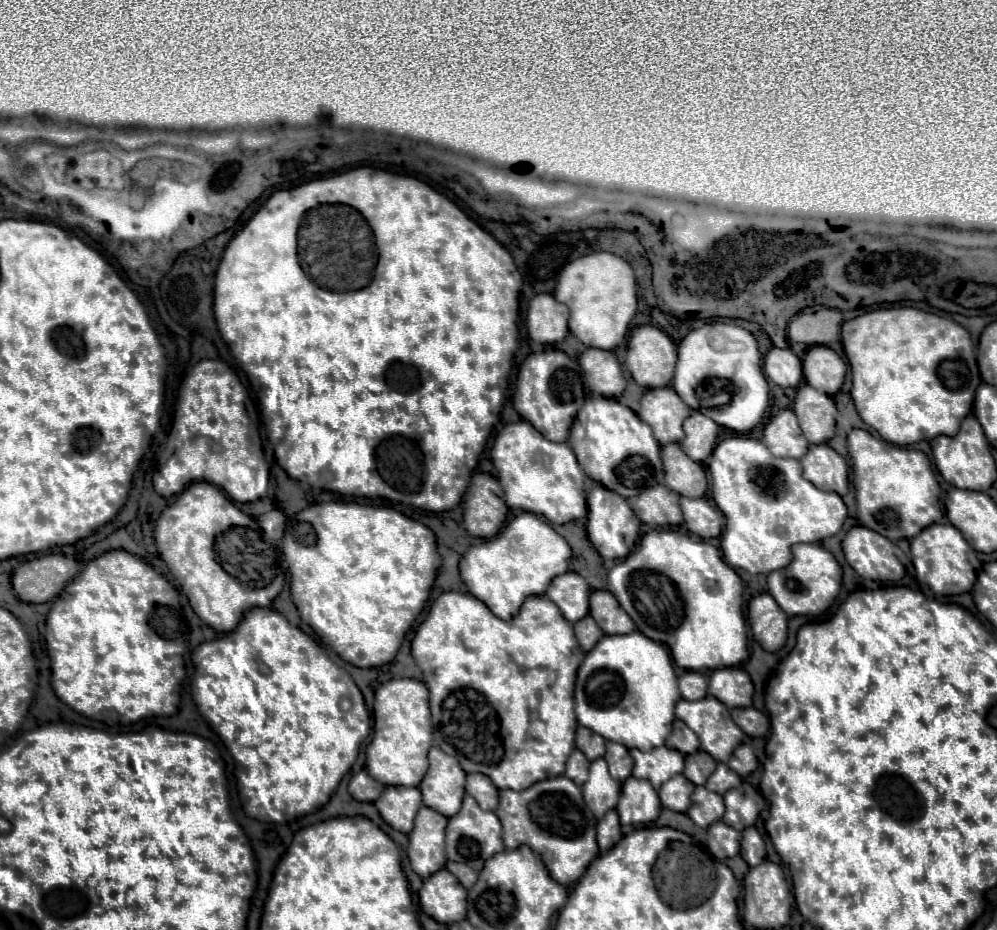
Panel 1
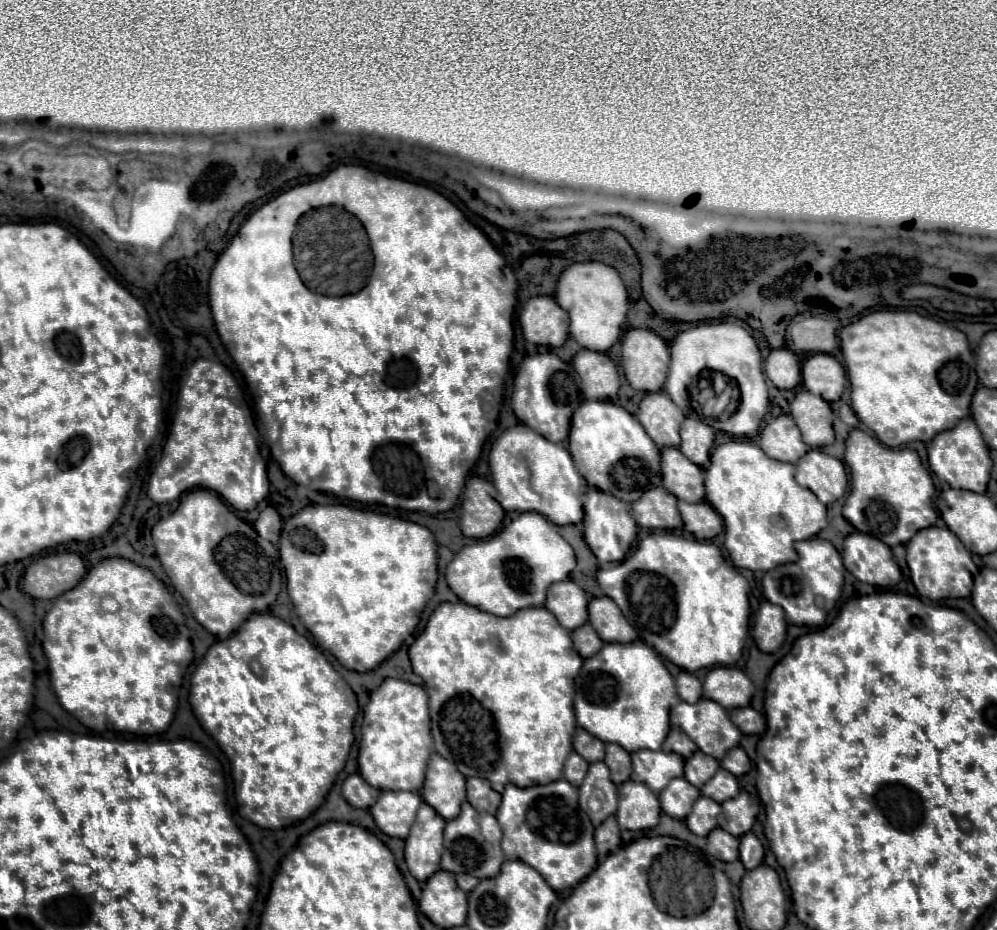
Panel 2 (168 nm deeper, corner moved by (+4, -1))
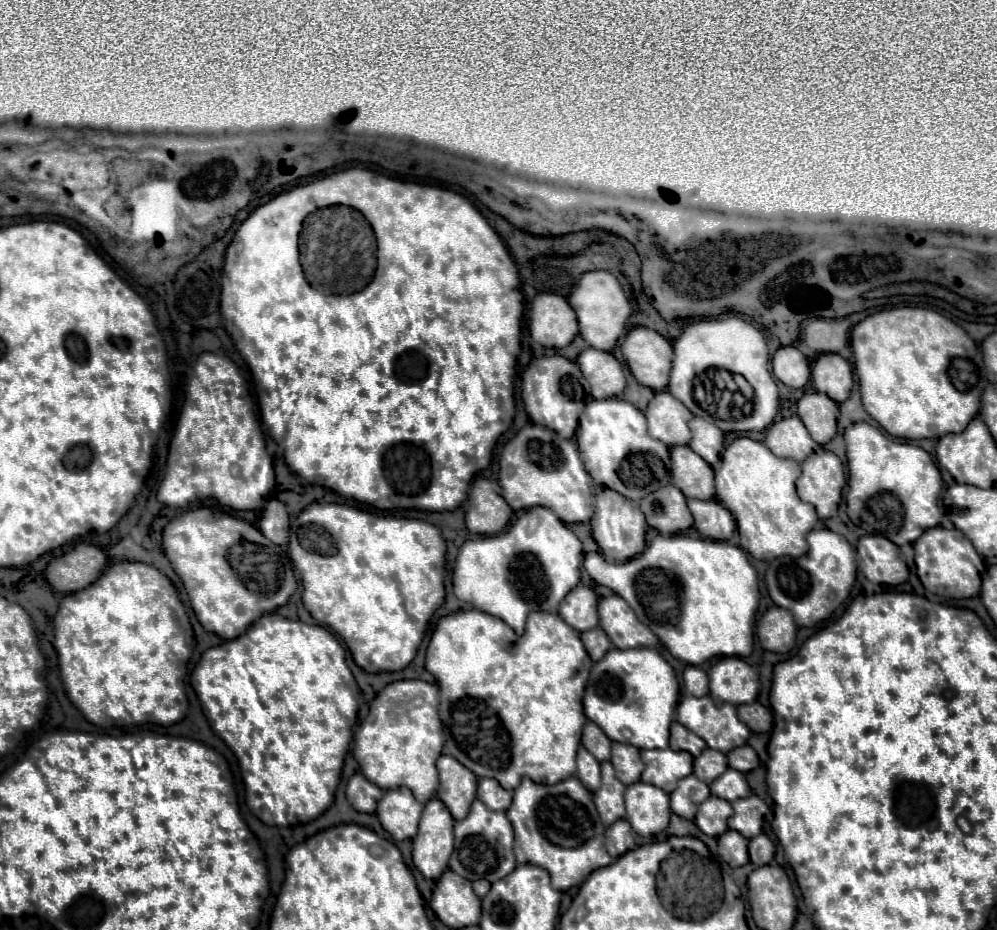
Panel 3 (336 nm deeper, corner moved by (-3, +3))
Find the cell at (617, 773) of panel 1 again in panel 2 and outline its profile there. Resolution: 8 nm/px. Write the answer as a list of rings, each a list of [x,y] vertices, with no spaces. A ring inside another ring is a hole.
[[[614,743],[606,745],[606,759],[604,759],[604,763],[608,765],[610,779],[616,785],[622,785],[624,781],[630,779],[630,773],[632,773],[630,753],[626,749],[622,749],[620,745],[614,745]]]

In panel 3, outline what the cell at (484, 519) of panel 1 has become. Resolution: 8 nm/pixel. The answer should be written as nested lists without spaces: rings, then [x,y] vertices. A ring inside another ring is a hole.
[[[475,479],[469,491],[469,511],[465,525],[471,533],[495,535],[505,529],[511,517],[511,507],[505,499],[493,491],[489,479]]]

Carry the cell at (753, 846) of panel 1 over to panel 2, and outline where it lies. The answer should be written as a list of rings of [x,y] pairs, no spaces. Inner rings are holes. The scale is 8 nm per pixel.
[[[746,833],[740,839],[740,861],[744,863],[746,869],[754,869],[758,865],[762,865],[764,859],[764,847],[758,841],[758,837],[754,833]]]

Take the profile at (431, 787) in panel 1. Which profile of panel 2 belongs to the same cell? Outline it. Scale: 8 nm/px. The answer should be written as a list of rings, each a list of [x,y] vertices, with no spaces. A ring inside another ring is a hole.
[[[432,753],[422,791],[424,801],[434,807],[446,821],[458,817],[460,805],[466,799],[466,777],[462,777],[450,761]]]

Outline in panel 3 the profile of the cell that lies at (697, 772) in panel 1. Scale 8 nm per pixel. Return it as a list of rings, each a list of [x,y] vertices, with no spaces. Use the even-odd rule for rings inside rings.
[[[709,747],[693,763],[695,777],[699,777],[705,783],[711,783],[713,779],[717,779],[721,773],[725,773],[725,769],[727,769],[727,757],[721,751],[715,751]]]

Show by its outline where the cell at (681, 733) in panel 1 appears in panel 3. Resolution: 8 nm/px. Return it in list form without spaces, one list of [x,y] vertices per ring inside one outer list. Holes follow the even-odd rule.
[[[673,723],[673,733],[671,733],[671,745],[673,751],[689,751],[693,757],[697,757],[697,753],[701,753],[707,745],[701,737],[697,737],[693,731],[685,729],[681,723]]]

